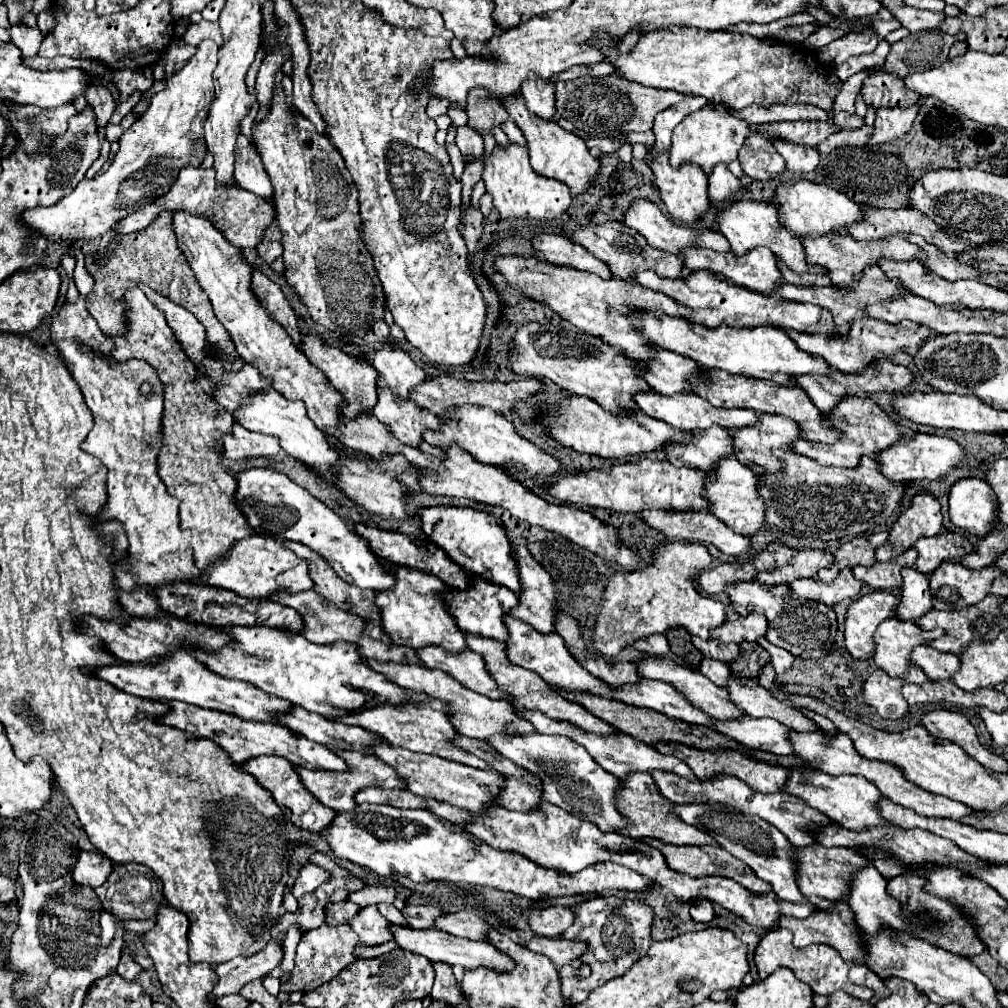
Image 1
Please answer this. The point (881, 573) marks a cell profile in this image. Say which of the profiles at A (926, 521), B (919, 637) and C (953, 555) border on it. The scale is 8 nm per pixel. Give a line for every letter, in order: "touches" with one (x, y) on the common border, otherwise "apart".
A: touches (896, 556)
B: apart
C: touches (917, 555)

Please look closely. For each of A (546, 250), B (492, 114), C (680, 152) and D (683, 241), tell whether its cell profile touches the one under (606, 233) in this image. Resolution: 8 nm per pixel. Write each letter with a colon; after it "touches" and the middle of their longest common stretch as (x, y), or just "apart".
A: touches (593, 255)
B: apart
C: apart
D: touches (649, 243)

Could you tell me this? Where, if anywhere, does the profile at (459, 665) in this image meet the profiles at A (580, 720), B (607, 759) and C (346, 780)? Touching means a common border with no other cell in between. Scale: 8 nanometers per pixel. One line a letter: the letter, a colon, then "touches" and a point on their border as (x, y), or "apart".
A: touches (490, 672)
B: apart
C: apart

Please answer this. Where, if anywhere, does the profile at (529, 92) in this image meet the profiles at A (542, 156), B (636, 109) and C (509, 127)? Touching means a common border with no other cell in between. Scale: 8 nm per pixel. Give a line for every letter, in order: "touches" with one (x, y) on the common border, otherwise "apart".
A: touches (530, 111)
B: touches (555, 91)
C: apart

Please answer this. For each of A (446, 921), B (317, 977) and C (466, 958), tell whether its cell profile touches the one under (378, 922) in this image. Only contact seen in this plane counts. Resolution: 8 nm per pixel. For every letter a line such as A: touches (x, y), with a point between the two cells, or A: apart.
A: apart
B: touches (354, 933)
C: touches (392, 931)

